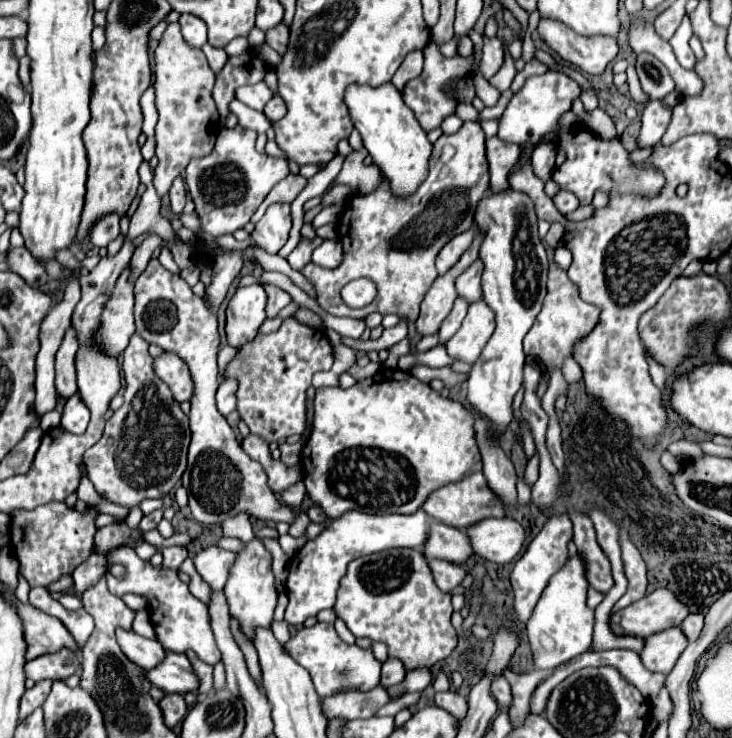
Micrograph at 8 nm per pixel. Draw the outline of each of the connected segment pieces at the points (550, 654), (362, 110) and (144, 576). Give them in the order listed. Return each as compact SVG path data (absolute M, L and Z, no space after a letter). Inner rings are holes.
M580 554L568 556L566 564L550 578L530 620L526 622L530 652L536 668L556 668L558 664L584 654L592 644L594 610L586 604L590 584L586 580L584 566L586 564Z
M392 82L376 88L352 84L346 90L346 104L352 114L354 128L360 132L374 164L386 176L390 192L398 198L414 194L428 176L428 158L432 144L428 142L414 112L402 102L402 94L396 90L396 86Z
M120 546L118 550L114 550L114 554L108 556L108 562L110 564L120 562L126 568L126 574L122 578L114 578L112 574L106 576L110 592L120 598L128 592L140 594L150 602L150 624L156 632L156 640L164 646L164 650L176 652L176 654L194 650L196 656L206 664L216 664L220 660L220 650L210 630L208 606L190 594L188 586L178 578L178 570L170 570L164 566L152 566L150 562L140 560L138 554L126 546Z

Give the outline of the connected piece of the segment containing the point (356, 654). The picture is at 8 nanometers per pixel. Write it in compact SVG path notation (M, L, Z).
M318 622L312 628L300 628L296 636L286 644L288 654L310 672L314 688L320 698L332 696L336 692L346 690L372 690L380 684L380 668L382 664L374 658L372 650L362 650L358 646L344 644L334 626Z

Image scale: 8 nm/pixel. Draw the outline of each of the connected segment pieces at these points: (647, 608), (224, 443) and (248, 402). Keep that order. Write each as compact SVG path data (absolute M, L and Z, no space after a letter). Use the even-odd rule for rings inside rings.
M658 588L628 608L616 610L608 624L616 636L646 638L660 630L680 626L686 616L688 608L670 590Z
M150 260L142 276L138 276L134 286L134 318L136 334L148 344L158 344L166 352L178 354L188 362L196 392L192 398L190 430L192 442L188 450L188 468L182 476L182 486L188 492L188 506L192 518L206 526L222 524L226 518L246 512L258 520L290 522L294 520L294 510L282 504L276 494L266 484L266 472L258 462L254 462L240 446L234 430L228 426L226 418L218 414L214 394L218 388L218 322L216 316L206 310L206 304L192 288L180 278L170 274L158 260Z
M284 318L274 334L258 334L246 344L246 396L236 396L236 410L250 432L266 442L278 442L292 434L302 434L306 424L306 390L312 376L332 368L332 346L322 330Z

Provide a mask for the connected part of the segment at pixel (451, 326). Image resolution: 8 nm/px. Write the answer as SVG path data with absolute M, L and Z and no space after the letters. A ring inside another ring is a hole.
M456 298L450 316L442 322L442 326L440 326L440 330L438 330L438 338L440 338L440 344L442 344L442 346L458 332L460 324L462 324L462 320L464 320L464 316L466 316L466 310L468 310L468 304L466 304L462 298Z

